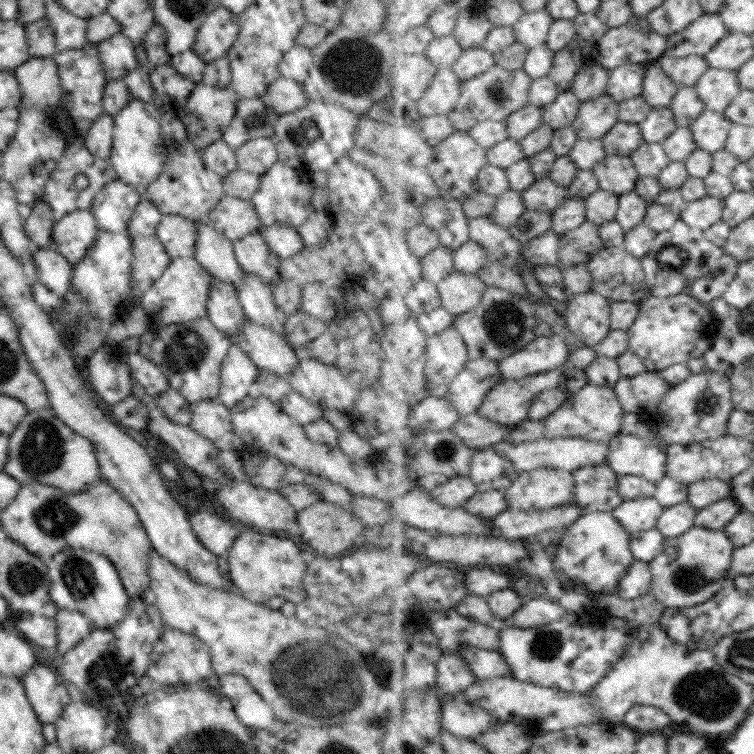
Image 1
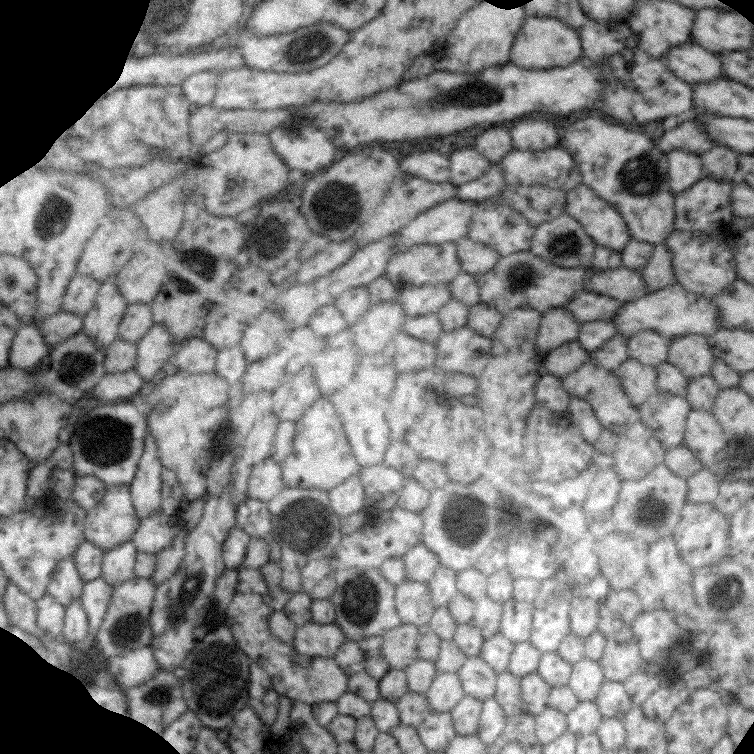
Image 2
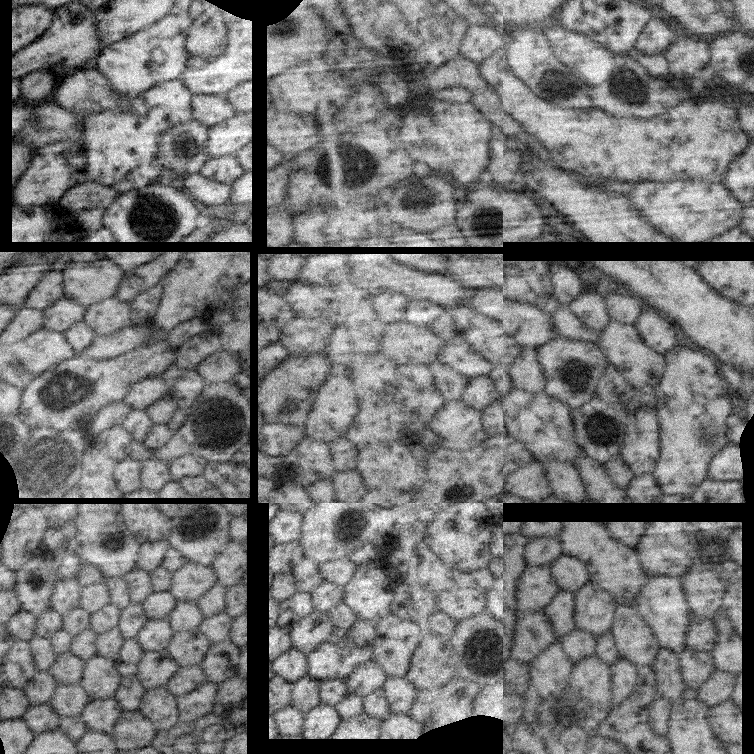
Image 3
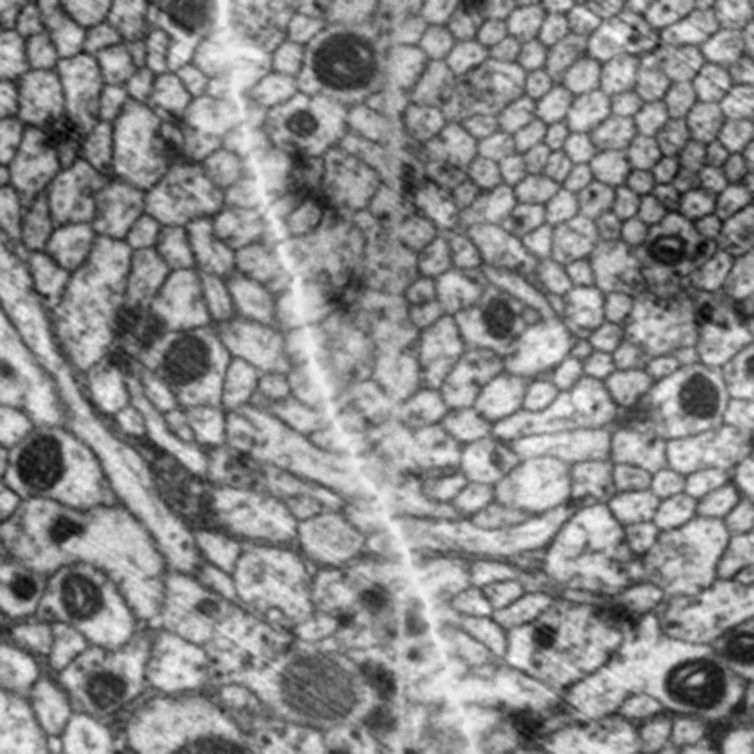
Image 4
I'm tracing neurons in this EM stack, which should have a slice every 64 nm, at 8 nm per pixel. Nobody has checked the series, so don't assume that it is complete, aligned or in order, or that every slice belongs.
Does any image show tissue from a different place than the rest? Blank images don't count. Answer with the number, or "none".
none

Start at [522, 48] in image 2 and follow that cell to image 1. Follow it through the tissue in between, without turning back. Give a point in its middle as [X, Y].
[4, 413]

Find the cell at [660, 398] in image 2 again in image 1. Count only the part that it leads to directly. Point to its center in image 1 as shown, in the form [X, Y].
[283, 96]

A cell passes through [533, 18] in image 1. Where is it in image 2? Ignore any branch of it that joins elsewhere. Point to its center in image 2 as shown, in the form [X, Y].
[584, 678]

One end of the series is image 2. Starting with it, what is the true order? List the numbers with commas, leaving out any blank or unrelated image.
2, 3, 4, 1

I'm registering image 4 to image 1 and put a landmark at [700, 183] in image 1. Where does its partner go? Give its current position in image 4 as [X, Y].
[697, 174]

